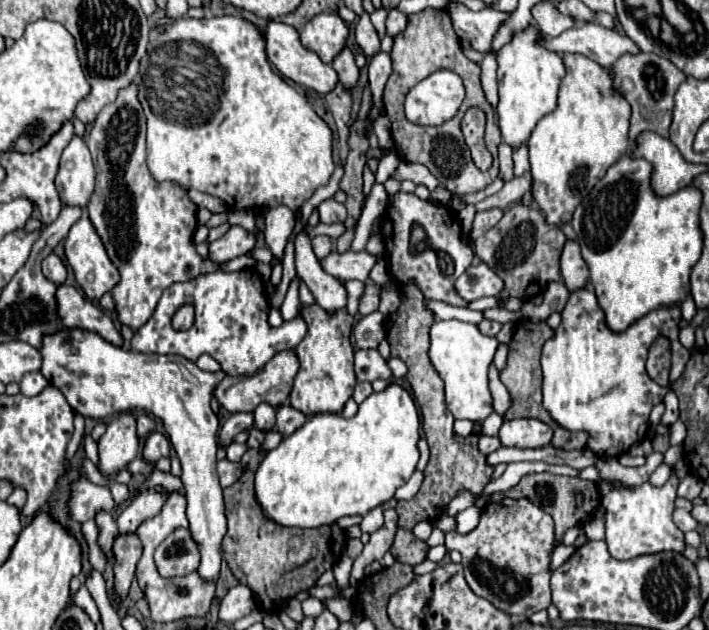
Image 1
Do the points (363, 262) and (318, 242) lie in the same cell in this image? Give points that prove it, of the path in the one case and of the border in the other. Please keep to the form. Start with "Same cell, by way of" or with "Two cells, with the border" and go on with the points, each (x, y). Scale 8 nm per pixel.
Two cells, with the border (320, 260), (326, 257), (326, 255), (329, 255), (334, 249)

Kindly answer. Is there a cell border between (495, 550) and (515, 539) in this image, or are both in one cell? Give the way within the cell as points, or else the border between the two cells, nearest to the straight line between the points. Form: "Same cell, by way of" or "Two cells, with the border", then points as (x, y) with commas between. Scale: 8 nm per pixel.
Same cell, by way of (505, 547)

